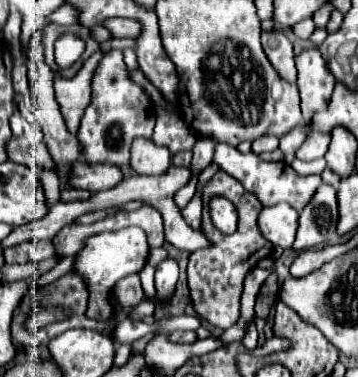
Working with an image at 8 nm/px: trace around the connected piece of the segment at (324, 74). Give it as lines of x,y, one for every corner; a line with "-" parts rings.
317,47
305,49
295,59
297,63
297,87
301,93
301,111
303,119
309,121
313,113
327,107
327,101
331,99
331,91
335,87
335,77
331,71
327,71
327,65
323,63
321,51

